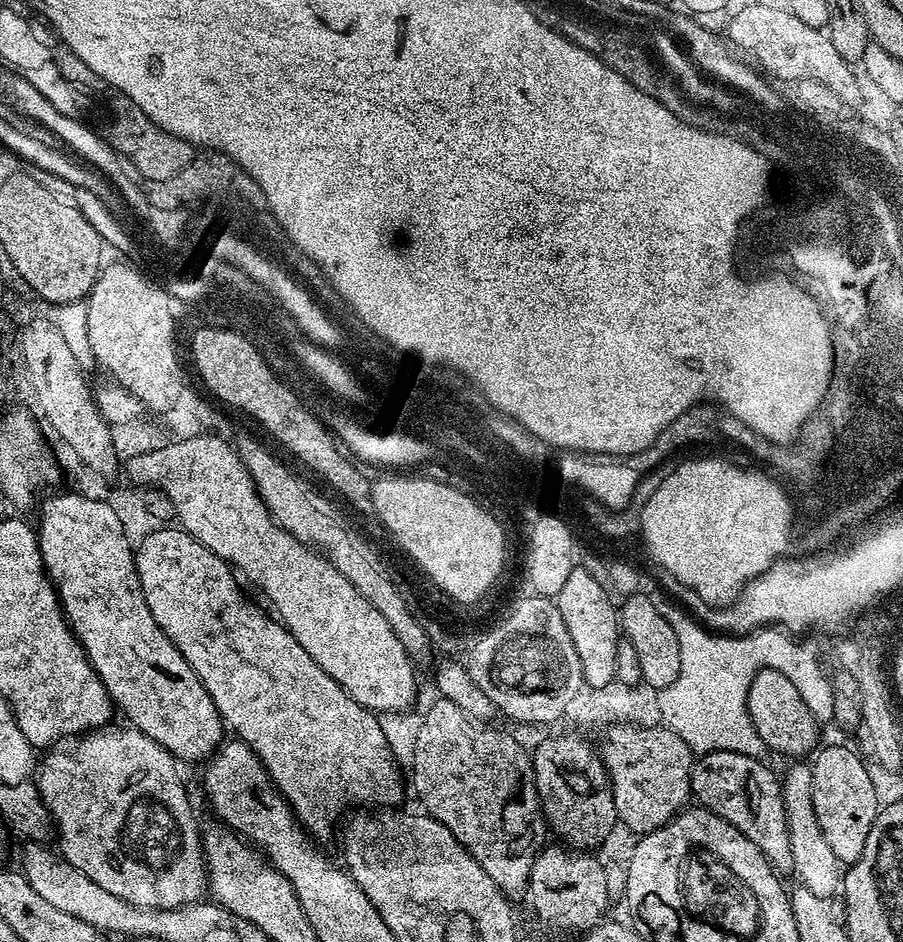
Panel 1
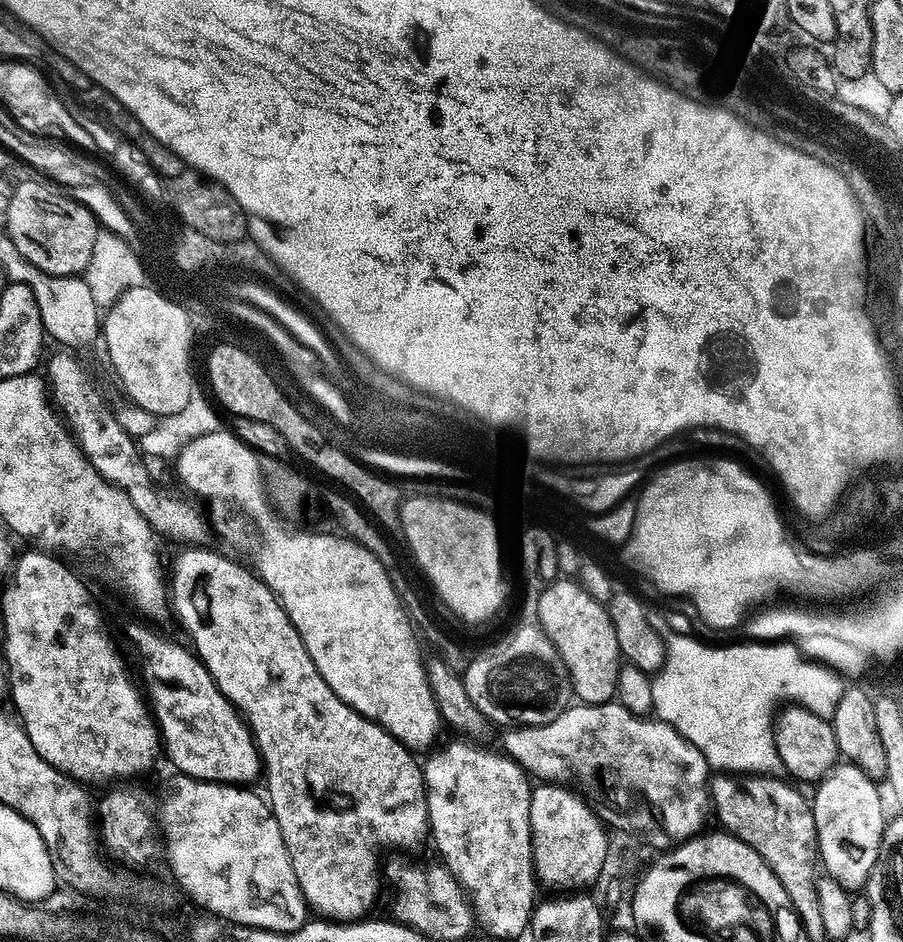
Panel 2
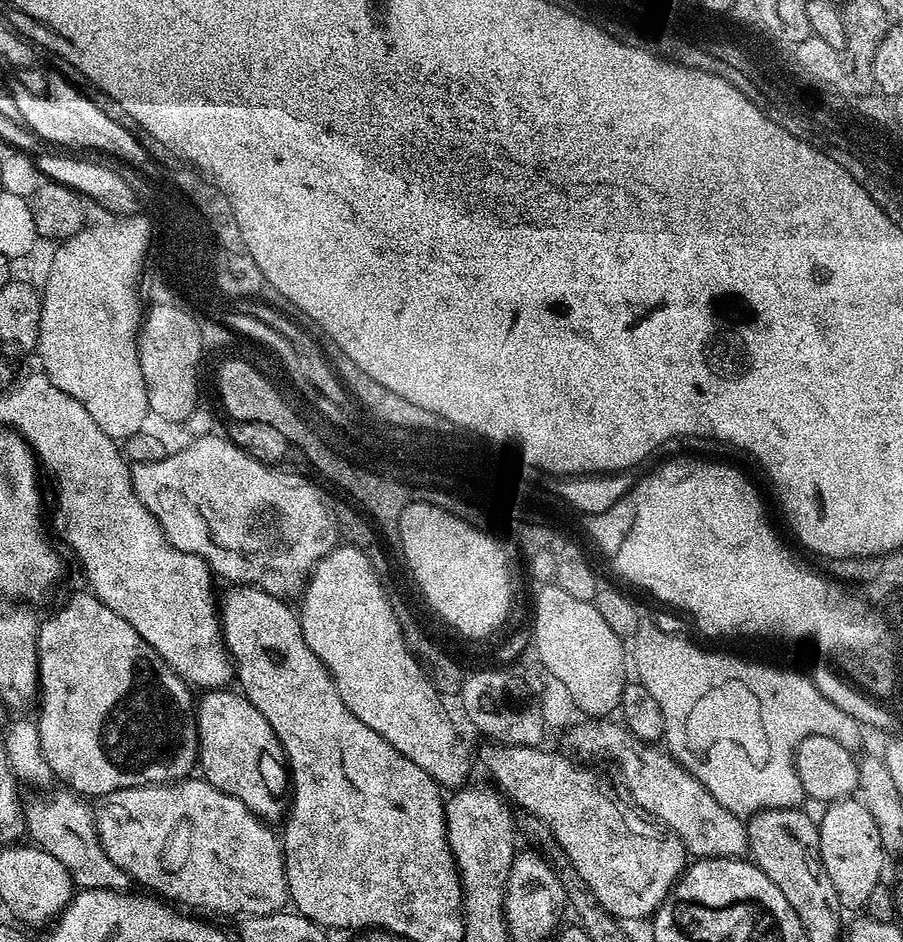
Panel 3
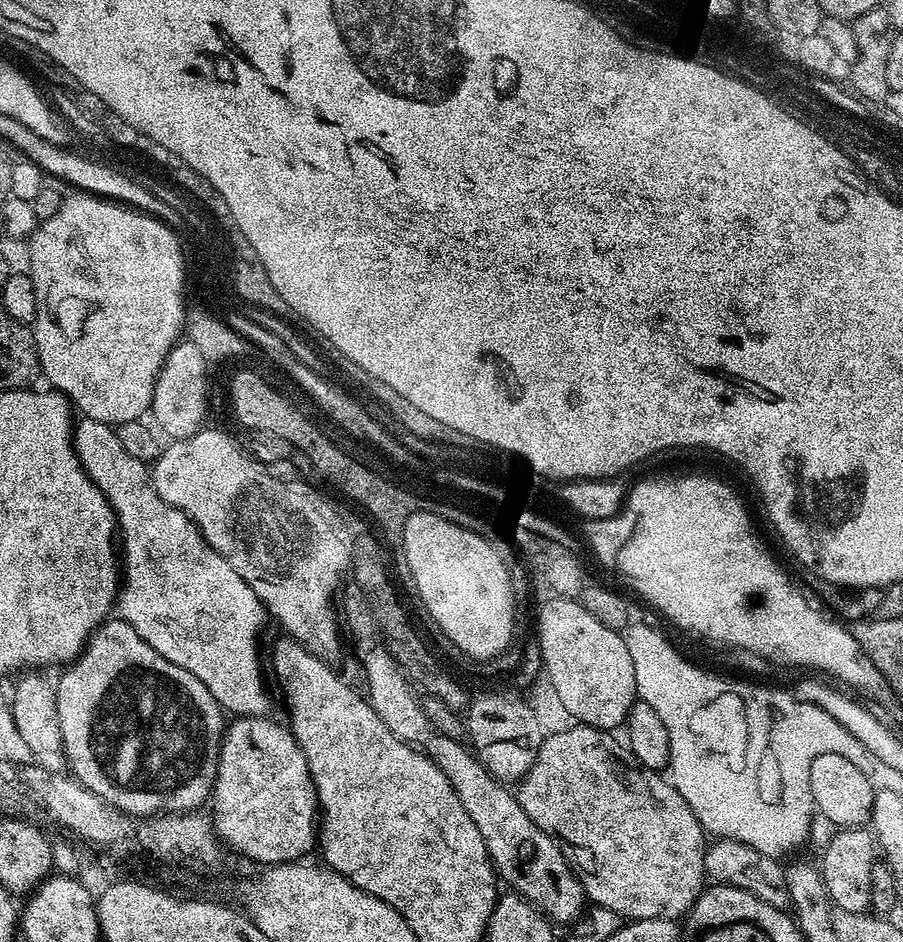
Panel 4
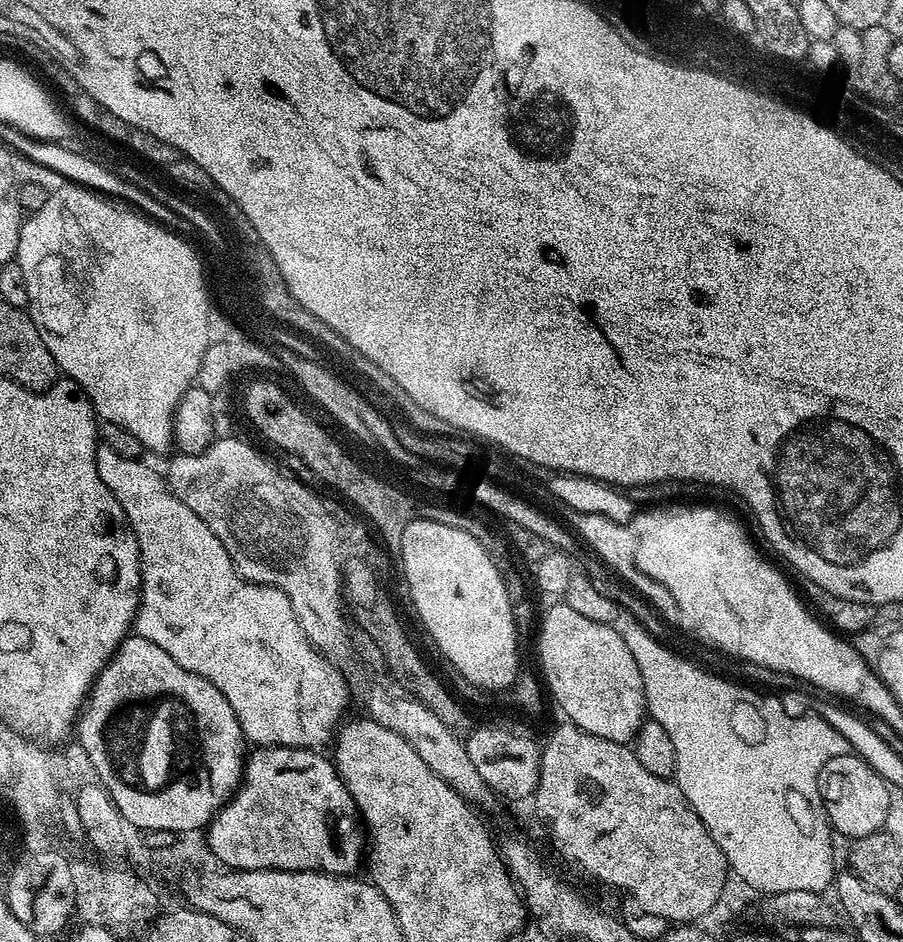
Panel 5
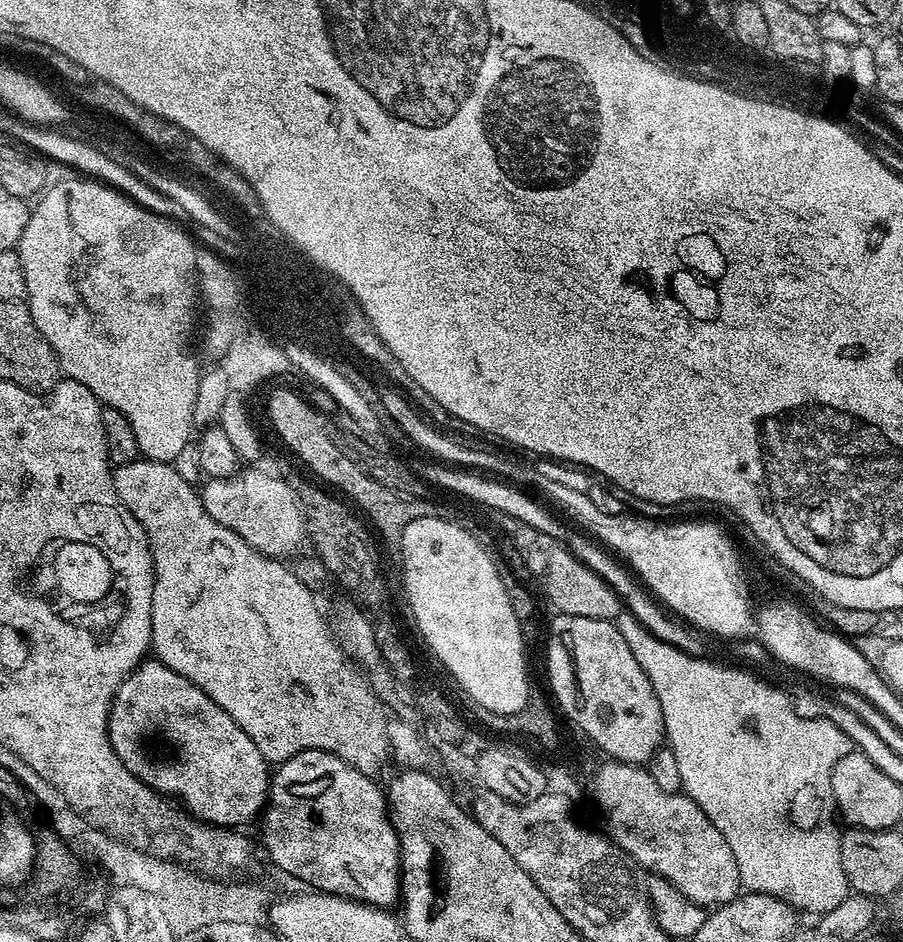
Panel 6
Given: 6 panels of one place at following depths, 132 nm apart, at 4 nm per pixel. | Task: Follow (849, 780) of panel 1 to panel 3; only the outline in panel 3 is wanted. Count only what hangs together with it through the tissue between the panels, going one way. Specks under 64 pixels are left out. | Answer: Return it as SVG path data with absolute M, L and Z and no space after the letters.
M859 799L834 800L825 808L828 809L825 810L824 817L819 817L818 820L822 866L826 866L830 882L834 882L834 891L838 893L841 909L863 909L876 886L881 883L880 871L883 870L886 859L882 838L878 838L878 826L874 826L870 810L866 810Z

